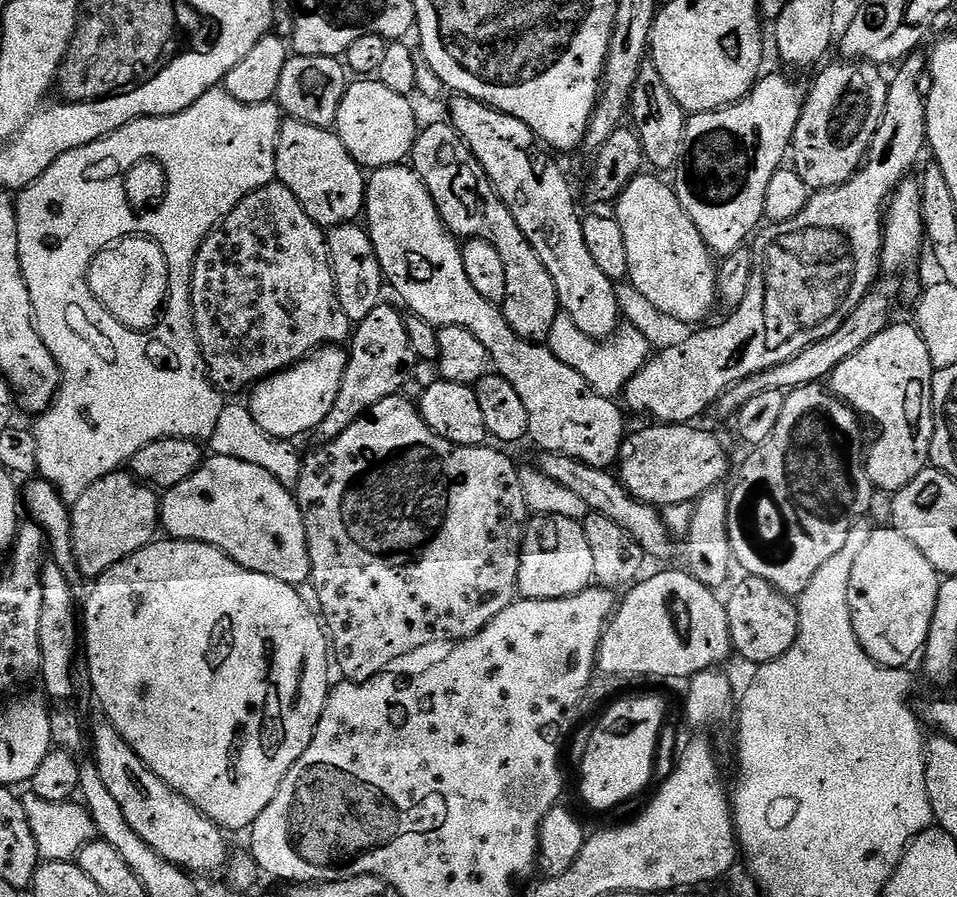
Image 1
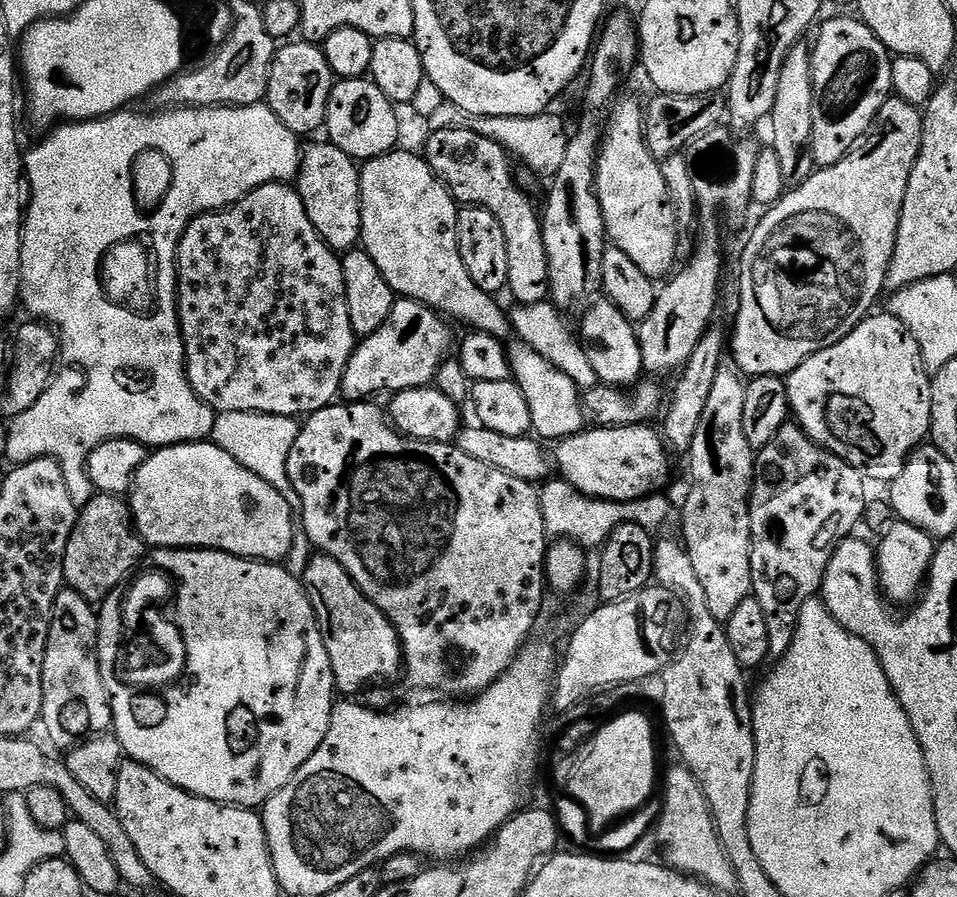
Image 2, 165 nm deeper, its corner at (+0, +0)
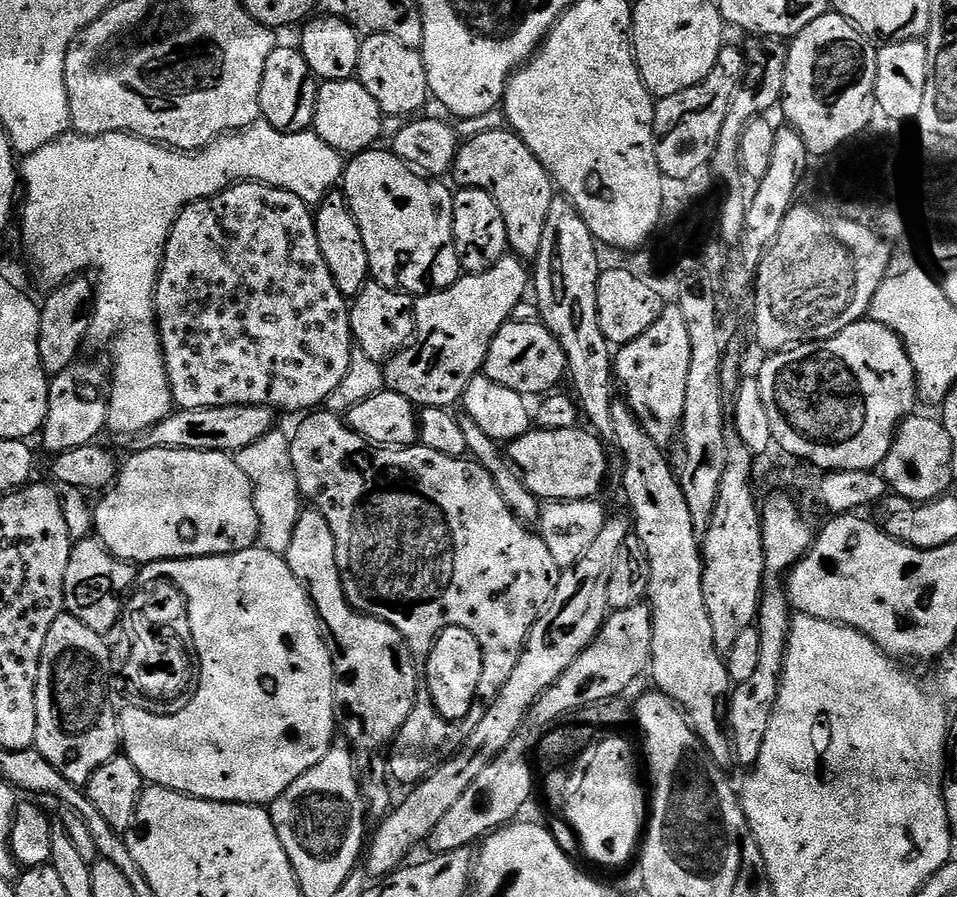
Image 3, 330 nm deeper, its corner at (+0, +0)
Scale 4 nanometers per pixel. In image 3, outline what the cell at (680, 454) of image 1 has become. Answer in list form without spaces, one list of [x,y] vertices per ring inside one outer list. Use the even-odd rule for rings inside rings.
[[[583,427],[566,430],[546,430],[536,428],[529,430],[525,436],[511,441],[510,455],[520,472],[526,486],[541,502],[554,500],[590,500],[599,497],[600,487],[604,484],[604,475],[608,472],[608,456],[604,453],[605,441],[595,431],[583,432]]]

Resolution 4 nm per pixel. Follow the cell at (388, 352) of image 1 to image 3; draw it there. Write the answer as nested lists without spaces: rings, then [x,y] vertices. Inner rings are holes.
[[[509,254],[504,256],[488,272],[461,275],[449,288],[429,290],[415,301],[416,338],[403,348],[397,356],[383,365],[384,382],[387,391],[402,394],[411,404],[421,408],[451,409],[452,404],[459,405],[464,398],[466,386],[475,376],[484,371],[486,354],[490,344],[502,330],[502,326],[512,319],[512,312],[530,292],[530,272],[525,261]]]

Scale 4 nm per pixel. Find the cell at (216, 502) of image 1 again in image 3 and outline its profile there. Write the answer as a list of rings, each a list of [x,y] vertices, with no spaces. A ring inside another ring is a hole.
[[[146,450],[145,452],[133,452],[127,457],[129,460],[123,461],[122,467],[119,469],[118,475],[114,483],[103,493],[104,496],[100,500],[100,505],[97,503],[94,508],[94,515],[96,517],[96,527],[94,529],[95,535],[100,539],[100,541],[108,547],[113,554],[117,556],[120,560],[131,560],[133,564],[137,566],[143,566],[145,564],[154,564],[157,562],[173,562],[176,560],[193,560],[196,556],[225,556],[231,552],[241,552],[247,548],[253,547],[259,538],[259,518],[258,512],[255,509],[255,500],[252,497],[252,484],[250,478],[243,473],[243,470],[237,466],[235,459],[229,453],[226,452],[203,452],[202,450]]]

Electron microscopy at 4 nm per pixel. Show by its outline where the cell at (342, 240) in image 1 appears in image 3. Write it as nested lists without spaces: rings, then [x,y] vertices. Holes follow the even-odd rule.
[[[375,282],[365,284],[350,304],[350,326],[355,347],[383,365],[416,338],[416,310],[411,295]]]

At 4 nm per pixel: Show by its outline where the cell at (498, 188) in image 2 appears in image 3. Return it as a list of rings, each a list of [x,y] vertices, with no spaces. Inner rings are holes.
[[[503,127],[489,129],[489,132],[477,131],[461,143],[456,161],[452,163],[451,179],[456,179],[460,188],[486,190],[486,194],[498,202],[502,218],[506,218],[509,249],[525,262],[535,261],[554,199],[554,181],[520,136]]]

